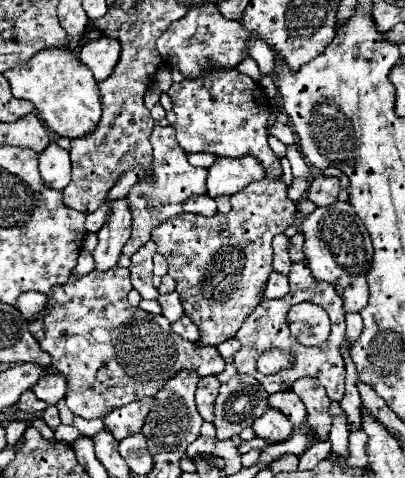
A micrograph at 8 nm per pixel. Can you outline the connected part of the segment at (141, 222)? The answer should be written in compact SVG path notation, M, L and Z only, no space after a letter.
M155 126L153 134L150 136L150 142L153 149L153 166L151 166L151 176L155 178L155 184L151 184L151 180L139 180L129 196L129 208L133 214L133 230L131 230L131 238L129 242L123 246L123 254L125 256L133 256L145 242L151 240L151 230L155 226L159 226L161 222L165 222L167 218L175 218L179 216L183 210L183 202L189 196L195 194L207 194L205 188L205 178L207 178L207 170L205 168L195 168L187 162L187 154L179 148L177 140L175 140L175 128L173 126Z

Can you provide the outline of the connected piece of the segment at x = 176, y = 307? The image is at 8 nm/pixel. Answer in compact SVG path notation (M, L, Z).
M169 292L169 294L159 294L157 302L161 304L161 314L169 320L175 322L183 316L183 308L181 308L181 300L177 292Z

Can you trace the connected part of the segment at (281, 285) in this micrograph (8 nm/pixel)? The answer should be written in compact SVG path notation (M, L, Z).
M273 272L273 274L269 276L267 288L265 288L265 298L267 298L267 300L283 298L287 292L289 292L289 280L287 280L287 276L283 276L283 274L279 274L279 272Z

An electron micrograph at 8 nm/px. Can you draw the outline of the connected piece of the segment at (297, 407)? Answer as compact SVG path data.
M291 390L271 394L271 396L269 396L269 408L275 408L275 410L283 412L283 414L291 420L291 424L295 424L295 426L303 424L303 422L305 422L305 416L307 416L303 402L301 402L299 396L295 396L295 392L291 392Z

